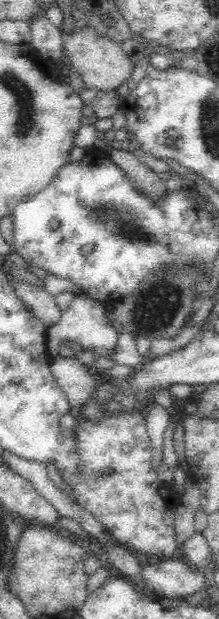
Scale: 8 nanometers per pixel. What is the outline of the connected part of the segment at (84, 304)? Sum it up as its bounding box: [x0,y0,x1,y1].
[46,294,119,360]

